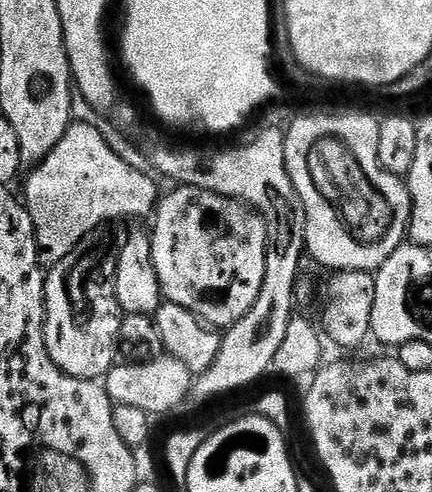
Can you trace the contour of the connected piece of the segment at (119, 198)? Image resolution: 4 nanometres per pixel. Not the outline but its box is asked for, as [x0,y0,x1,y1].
[22,123,158,266]

